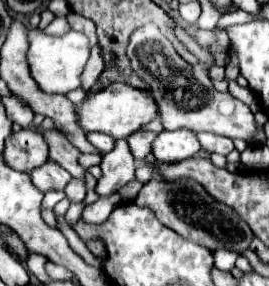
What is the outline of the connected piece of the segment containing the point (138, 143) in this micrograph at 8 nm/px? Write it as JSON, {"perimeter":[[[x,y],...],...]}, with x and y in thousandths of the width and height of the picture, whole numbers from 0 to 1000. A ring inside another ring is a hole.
{"perimeter":[[[517,455],[502,469],[487,469],[472,483],[480,497],[480,517],[487,517],[487,538],[509,552],[509,559],[532,559],[554,531],[561,531],[561,503],[569,490],[584,483],[576,462],[554,462],[554,455]]]}

